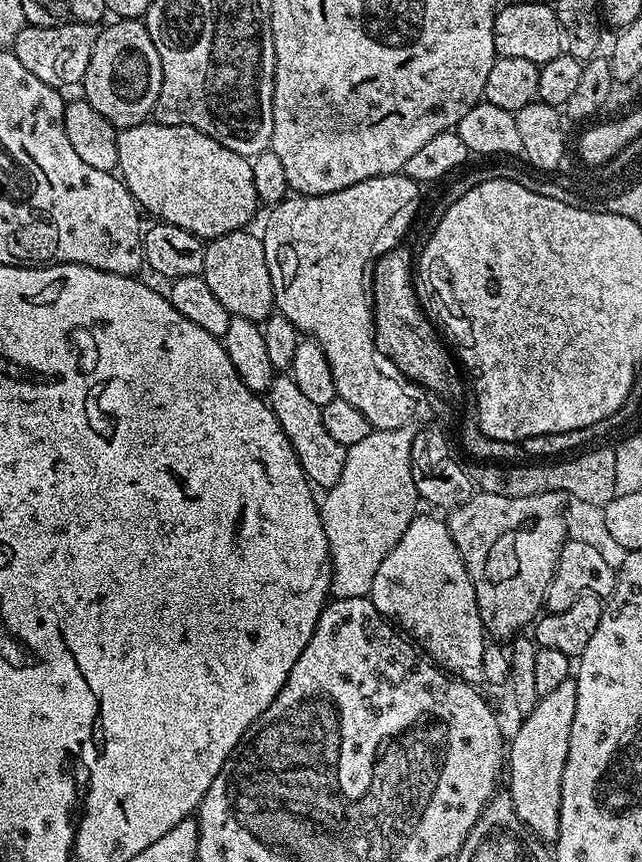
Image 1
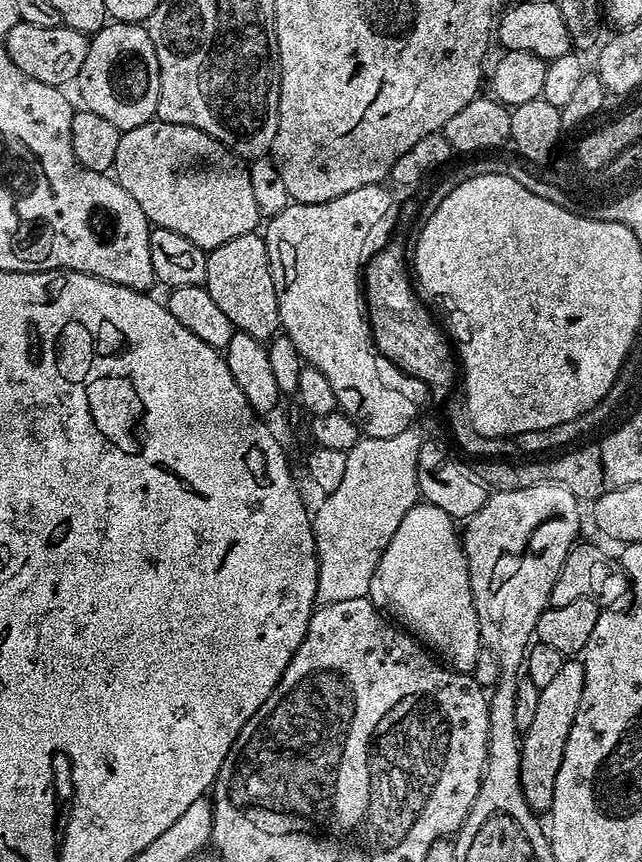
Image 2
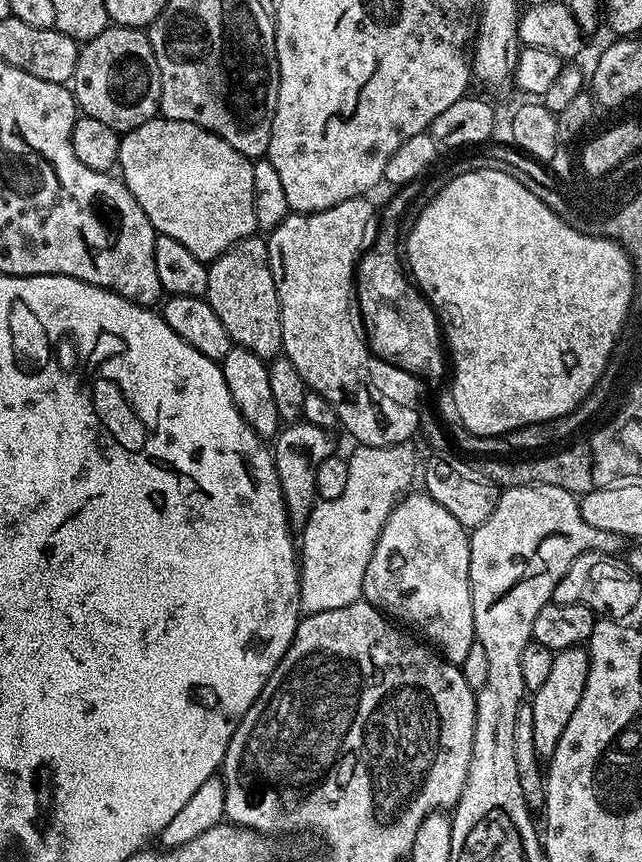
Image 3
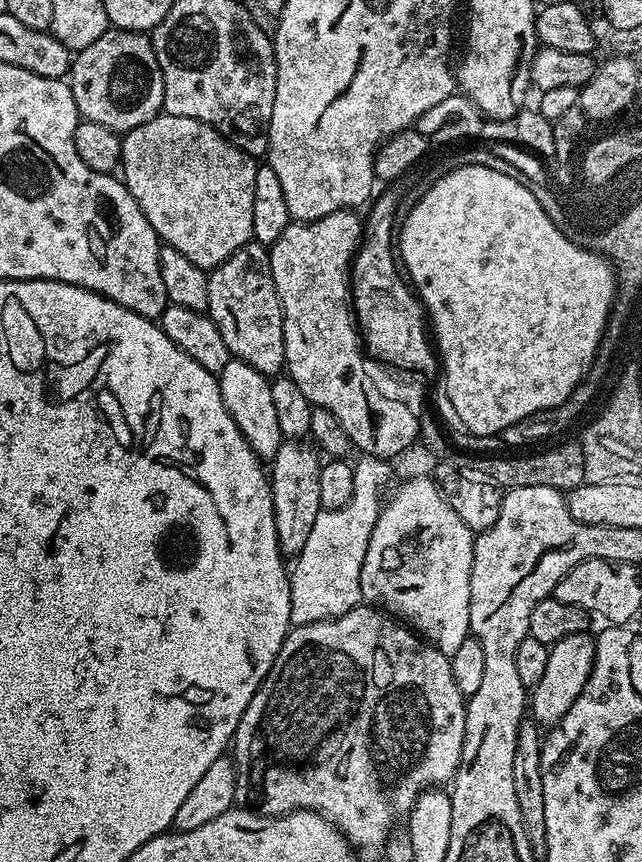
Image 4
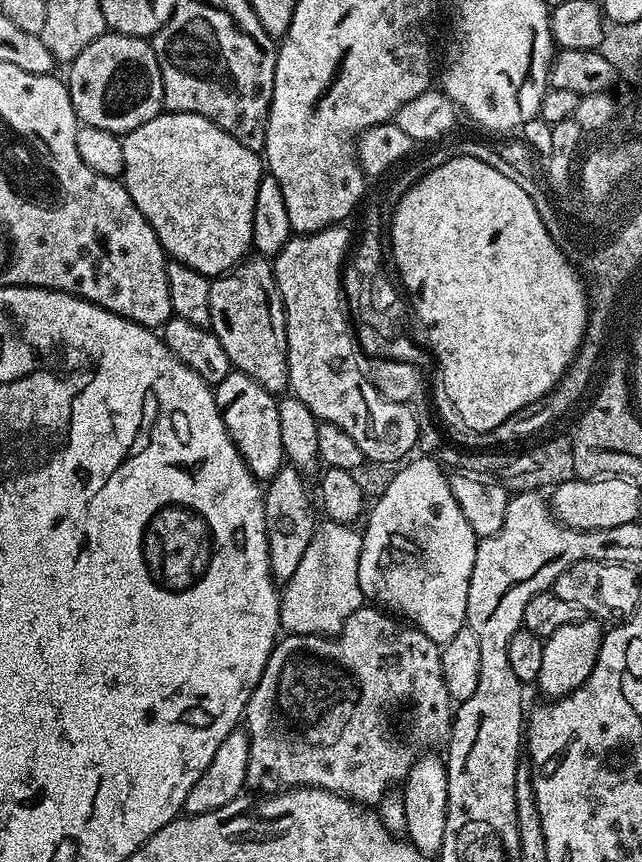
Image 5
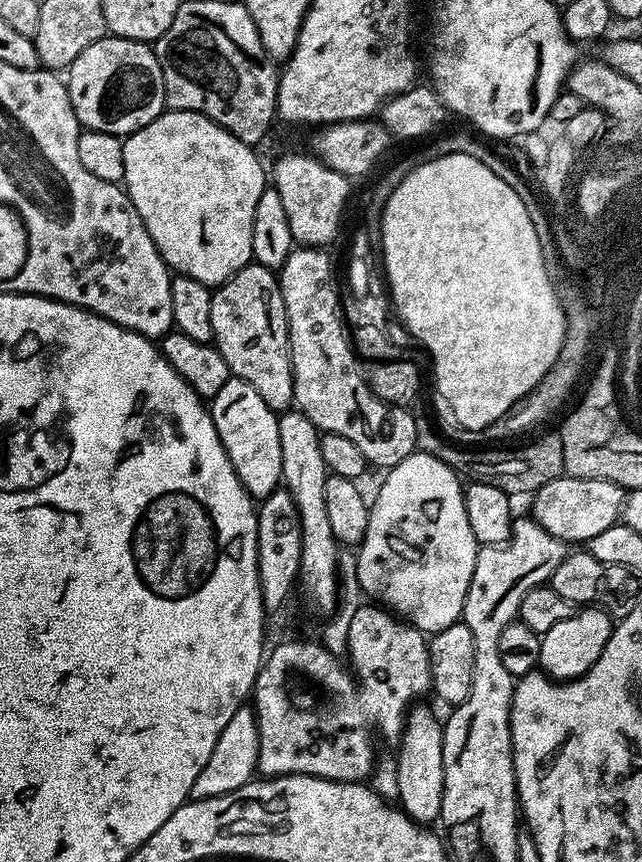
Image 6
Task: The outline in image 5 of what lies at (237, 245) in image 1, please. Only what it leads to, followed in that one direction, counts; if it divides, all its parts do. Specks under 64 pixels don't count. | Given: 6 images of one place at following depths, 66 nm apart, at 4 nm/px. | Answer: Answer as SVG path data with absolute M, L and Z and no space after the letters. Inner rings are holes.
M259 254L249 255L223 276L217 276L210 286L210 327L222 342L226 358L230 358L235 371L246 374L267 392L280 394L288 388L288 343L284 321L284 299L276 285L272 264Z

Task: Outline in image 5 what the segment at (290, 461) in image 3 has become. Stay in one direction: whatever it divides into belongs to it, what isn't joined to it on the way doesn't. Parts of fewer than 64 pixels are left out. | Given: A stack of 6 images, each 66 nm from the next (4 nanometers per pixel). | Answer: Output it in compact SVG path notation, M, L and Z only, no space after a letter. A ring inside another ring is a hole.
M285 466L267 481L264 488L268 553L272 579L277 582L288 581L294 574L294 570L298 570L298 565L302 563L302 558L306 554L306 546L310 546L318 527L318 519L316 520L318 508L314 503L313 493L311 496L307 486L300 480L303 480L301 473L291 466Z

